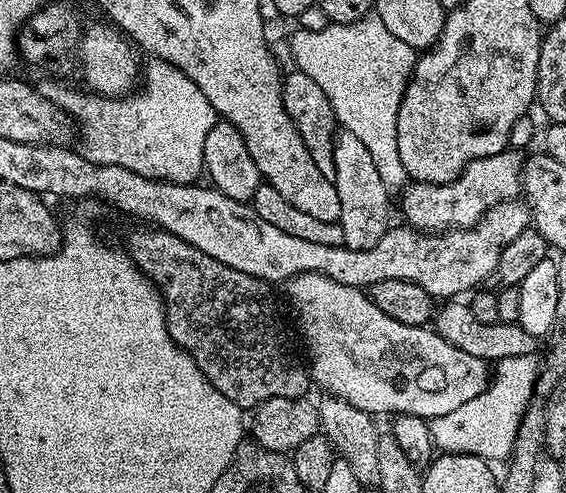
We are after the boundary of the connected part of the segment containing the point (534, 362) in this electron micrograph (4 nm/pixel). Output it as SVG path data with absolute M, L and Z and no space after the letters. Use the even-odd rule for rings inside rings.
M537 353L496 362L488 389L475 395L475 399L463 403L463 407L455 407L455 411L429 421L434 446L441 453L466 453L490 463L504 462L515 447L519 423L525 409L534 400L535 386L542 366L542 360Z

